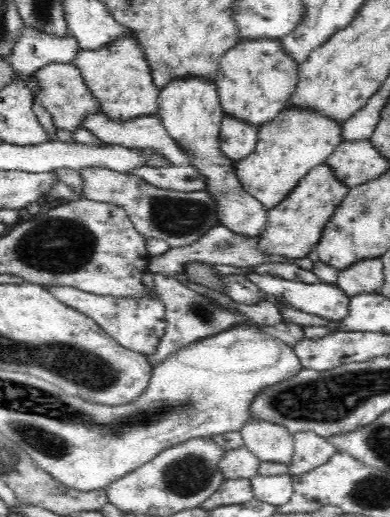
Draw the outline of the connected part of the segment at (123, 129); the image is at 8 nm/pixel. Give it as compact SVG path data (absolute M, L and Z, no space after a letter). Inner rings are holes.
M103 112L90 113L82 119L82 127L94 133L100 141L107 144L119 144L128 148L154 149L164 155L171 166L191 166L191 154L185 152L177 141L173 140L163 125L159 114L134 117L128 120L113 120Z

